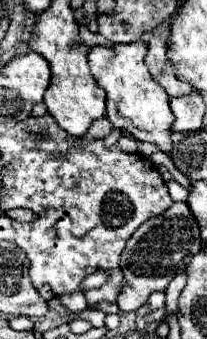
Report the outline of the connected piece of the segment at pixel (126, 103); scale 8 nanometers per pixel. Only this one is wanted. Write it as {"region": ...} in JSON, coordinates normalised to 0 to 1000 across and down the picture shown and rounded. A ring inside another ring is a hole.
{"region":[[[691,118],[623,130],[488,136],[459,130],[430,142],[430,201],[469,248],[517,271],[517,354],[585,383],[623,383],[662,413],[749,419],[807,454],[826,454],[826,395],[816,372],[845,342],[816,319],[816,283],[797,265],[739,242],[700,195],[710,130]]]}

